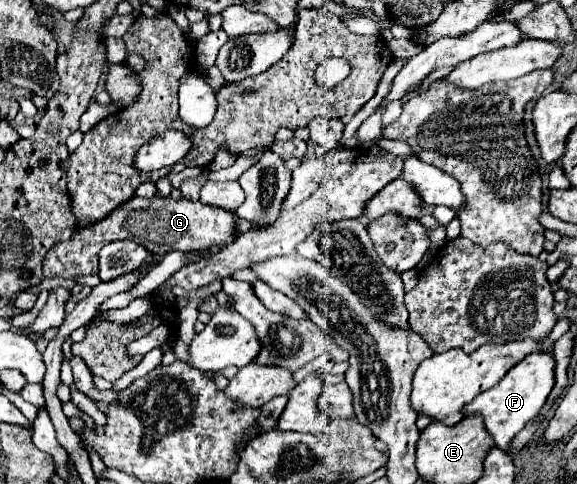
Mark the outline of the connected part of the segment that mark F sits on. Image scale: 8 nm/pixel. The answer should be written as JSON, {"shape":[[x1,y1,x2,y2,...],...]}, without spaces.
{"shape":[[530,353,524,361,518,361,516,367,508,369,508,373,498,381,498,385,480,393,472,403,464,405,462,411,466,417,480,415,484,419,484,427,488,429,490,437,494,437,494,443,506,451,506,447,510,445,510,439,540,413,552,387,554,387,552,353]]}

